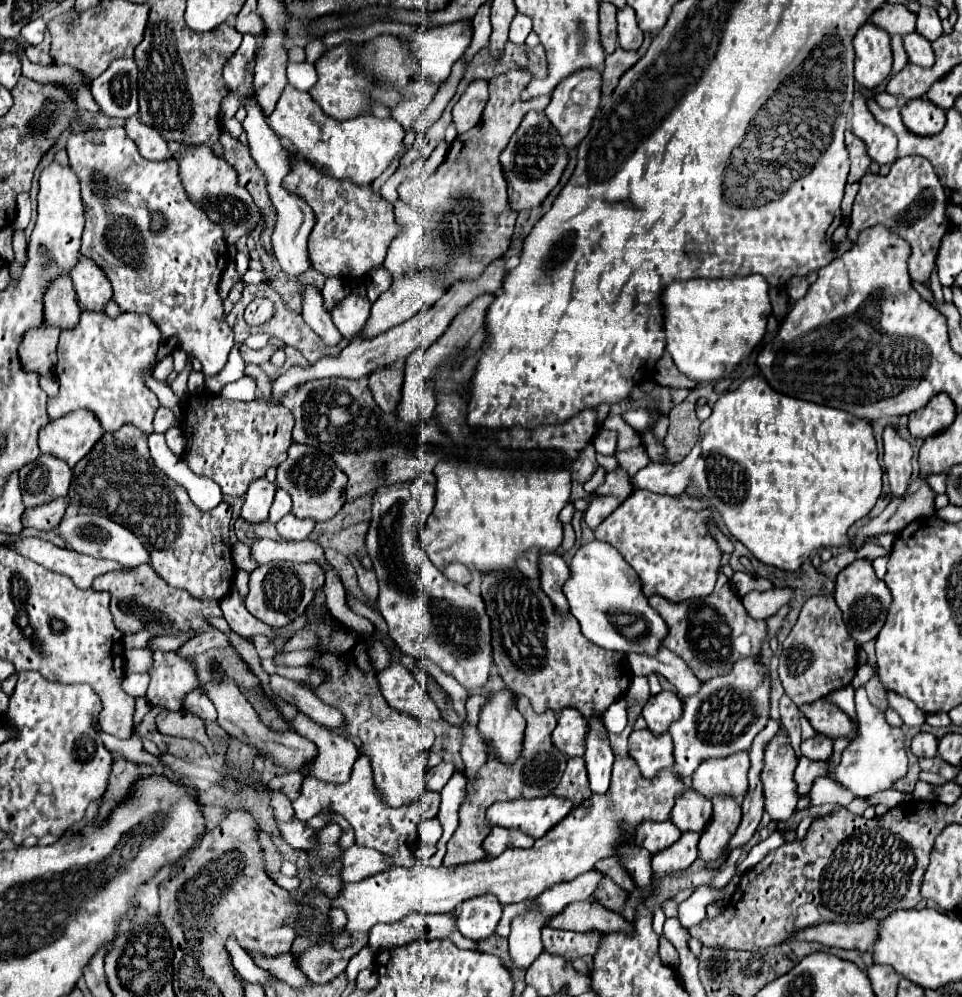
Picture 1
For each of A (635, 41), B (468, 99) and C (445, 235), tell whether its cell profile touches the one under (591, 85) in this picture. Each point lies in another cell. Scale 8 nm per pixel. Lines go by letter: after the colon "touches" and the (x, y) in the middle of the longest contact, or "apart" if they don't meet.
A: apart
B: apart
C: touches (548, 104)

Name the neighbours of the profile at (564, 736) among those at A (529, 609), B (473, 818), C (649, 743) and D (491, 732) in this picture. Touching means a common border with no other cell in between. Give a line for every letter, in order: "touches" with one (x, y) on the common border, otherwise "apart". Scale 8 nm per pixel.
A: touches (573, 708)
B: touches (553, 741)
C: apart
D: apart

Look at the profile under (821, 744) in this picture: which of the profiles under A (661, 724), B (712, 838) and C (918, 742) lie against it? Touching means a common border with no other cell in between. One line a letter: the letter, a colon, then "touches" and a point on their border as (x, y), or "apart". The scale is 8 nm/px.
A: apart
B: apart
C: apart

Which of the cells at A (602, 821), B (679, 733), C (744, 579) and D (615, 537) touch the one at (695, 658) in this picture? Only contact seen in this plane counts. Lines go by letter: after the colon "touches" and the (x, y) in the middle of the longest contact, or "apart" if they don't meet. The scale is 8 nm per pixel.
A: apart
B: touches (723, 674)
C: touches (734, 590)
D: touches (687, 599)

